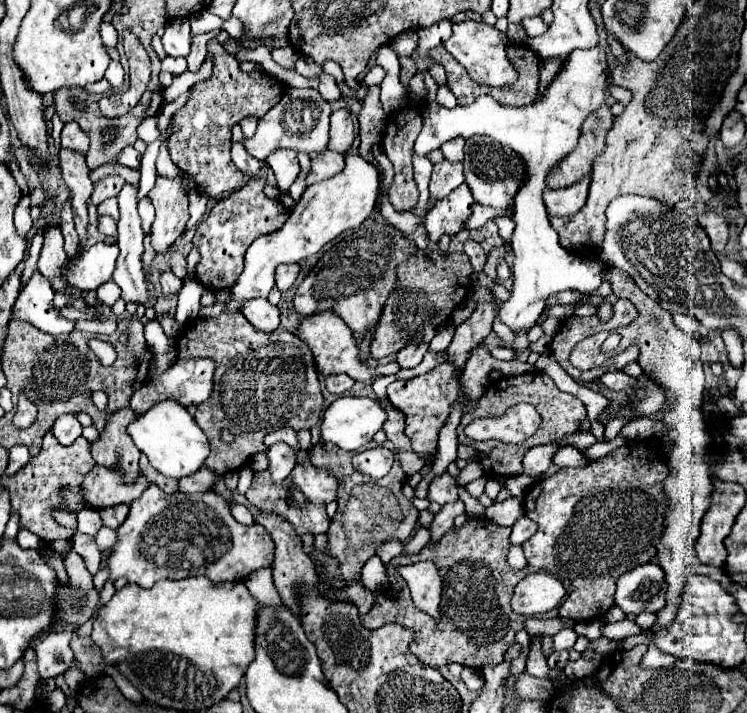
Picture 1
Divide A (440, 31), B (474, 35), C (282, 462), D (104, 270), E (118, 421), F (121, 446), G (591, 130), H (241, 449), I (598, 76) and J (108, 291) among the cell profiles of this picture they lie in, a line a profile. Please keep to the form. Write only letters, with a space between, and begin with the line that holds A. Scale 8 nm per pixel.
A
B
C
D
E F
G
H
I
J

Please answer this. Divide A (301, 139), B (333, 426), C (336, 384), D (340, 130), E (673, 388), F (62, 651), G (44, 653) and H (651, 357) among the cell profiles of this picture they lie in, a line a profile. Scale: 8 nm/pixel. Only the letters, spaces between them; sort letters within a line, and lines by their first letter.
A
B
C
D
E H
F G

